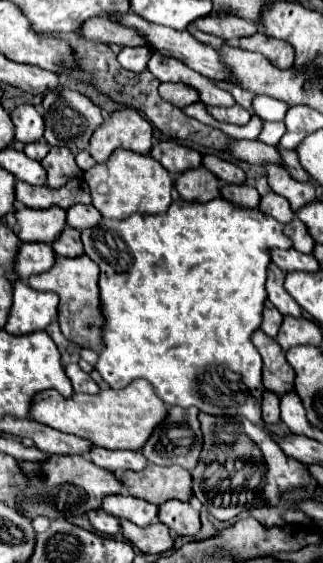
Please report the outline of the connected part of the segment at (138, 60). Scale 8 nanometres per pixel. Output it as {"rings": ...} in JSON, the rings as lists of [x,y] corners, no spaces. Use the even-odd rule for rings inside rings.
{"rings":[[[124,47],[120,53],[118,53],[118,63],[128,69],[128,71],[134,71],[134,73],[142,73],[146,69],[146,63],[152,55],[152,49],[150,47]]]}

